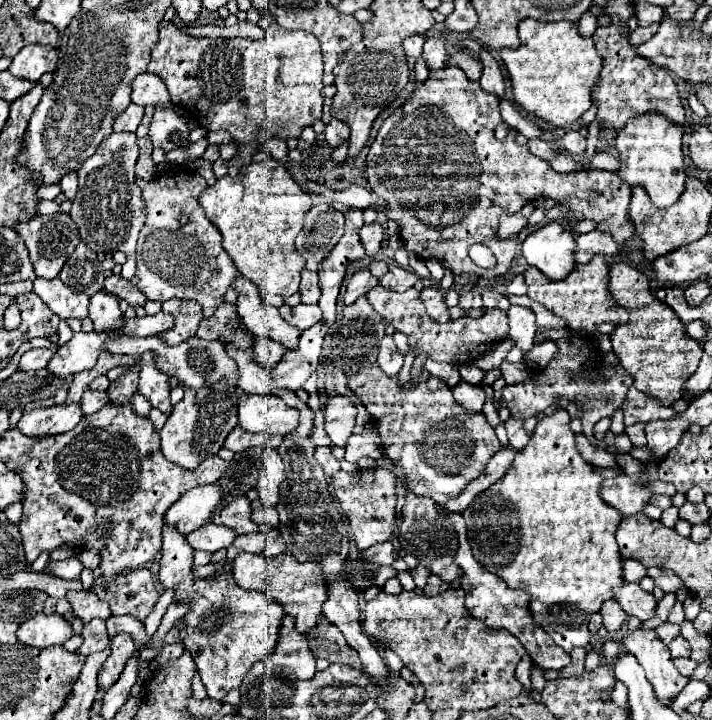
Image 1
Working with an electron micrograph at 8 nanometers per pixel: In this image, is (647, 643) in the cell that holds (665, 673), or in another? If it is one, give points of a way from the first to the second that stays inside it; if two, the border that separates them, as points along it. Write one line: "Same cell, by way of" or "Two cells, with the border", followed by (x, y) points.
Same cell, by way of (665, 670)

